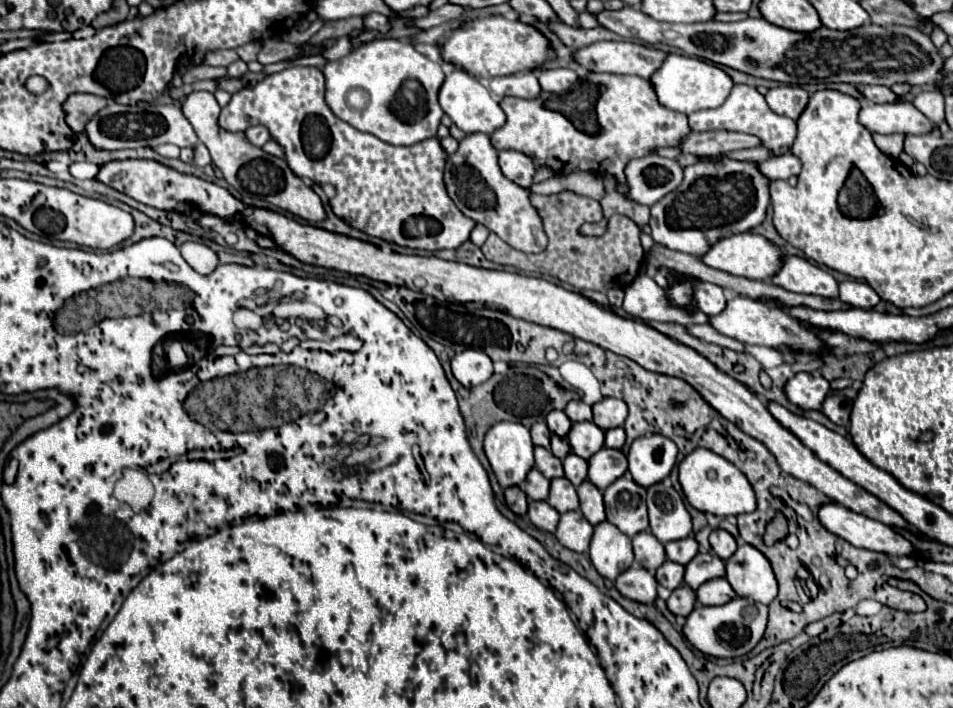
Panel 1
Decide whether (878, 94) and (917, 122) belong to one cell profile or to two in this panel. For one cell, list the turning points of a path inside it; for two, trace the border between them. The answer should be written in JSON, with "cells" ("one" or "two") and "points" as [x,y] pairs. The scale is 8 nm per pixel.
{"cells":"two","points":[[865,102],[876,104],[896,103],[901,99]]}

